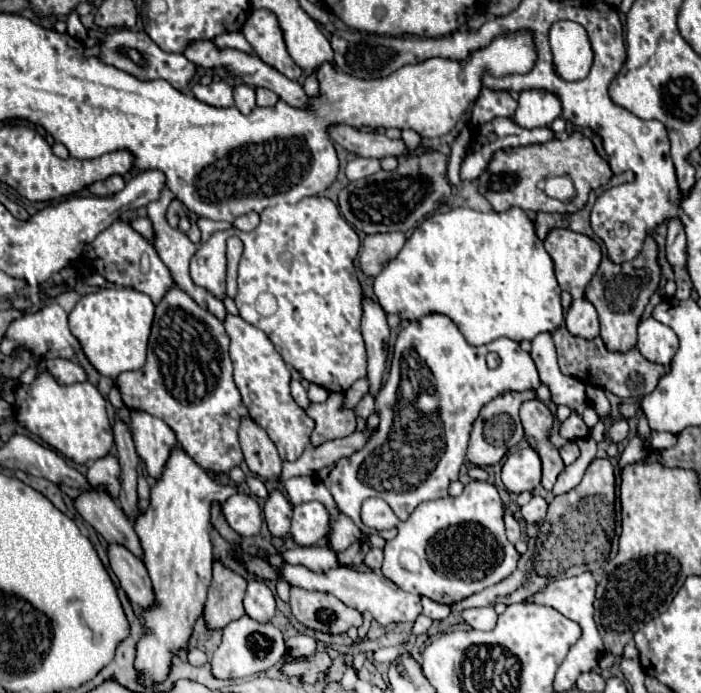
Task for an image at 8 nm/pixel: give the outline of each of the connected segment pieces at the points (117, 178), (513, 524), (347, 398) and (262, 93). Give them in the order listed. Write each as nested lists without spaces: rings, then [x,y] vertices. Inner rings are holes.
[[[113,175],[105,181],[97,181],[89,187],[89,191],[97,197],[107,197],[107,195],[113,195],[113,193],[119,193],[121,189],[125,187],[125,179],[121,175]]]
[[[505,513],[505,529],[507,529],[507,539],[511,543],[517,543],[519,541],[519,523],[515,521],[515,517],[511,513]]]
[[[359,379],[349,391],[343,393],[343,409],[355,409],[357,401],[367,393],[367,389],[369,389],[367,379]]]
[[[257,87],[255,91],[257,91],[257,105],[259,107],[271,107],[271,105],[275,105],[279,101],[279,97],[273,91],[269,91],[269,89]]]

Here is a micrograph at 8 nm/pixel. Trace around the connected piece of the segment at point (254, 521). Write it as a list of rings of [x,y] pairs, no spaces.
[[[237,493],[229,497],[223,503],[223,513],[229,521],[229,525],[243,537],[253,537],[259,535],[263,517],[261,517],[261,507],[251,495]]]

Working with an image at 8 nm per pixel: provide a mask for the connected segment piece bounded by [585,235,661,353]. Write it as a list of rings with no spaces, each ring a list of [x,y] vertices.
[[[651,235],[645,239],[641,253],[633,261],[621,265],[611,263],[603,249],[601,265],[585,289],[585,299],[599,313],[601,339],[609,351],[627,353],[637,345],[637,325],[645,311],[645,305],[649,303],[649,297],[655,293],[659,285],[659,279],[661,279],[661,269],[657,265],[657,243],[653,241]]]

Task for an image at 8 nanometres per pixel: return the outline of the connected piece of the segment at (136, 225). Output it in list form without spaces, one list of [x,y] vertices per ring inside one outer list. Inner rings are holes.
[[[137,217],[137,219],[133,219],[131,223],[129,223],[139,235],[143,235],[147,241],[151,241],[153,239],[153,229],[151,229],[151,221],[147,219],[147,217]]]

